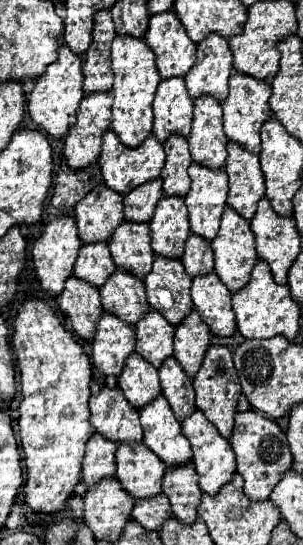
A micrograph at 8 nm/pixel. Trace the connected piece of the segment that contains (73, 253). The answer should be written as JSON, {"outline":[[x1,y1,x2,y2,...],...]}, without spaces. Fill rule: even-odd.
{"outline":[[70,214,56,216,54,220,50,220,44,226,44,232,40,234,40,238,32,246,32,258,34,258,38,280,46,292,50,292,54,296,58,296,62,292,64,280,72,274,72,266,76,262,80,246,82,246,82,242,80,242,78,232,76,232,76,222]]}

